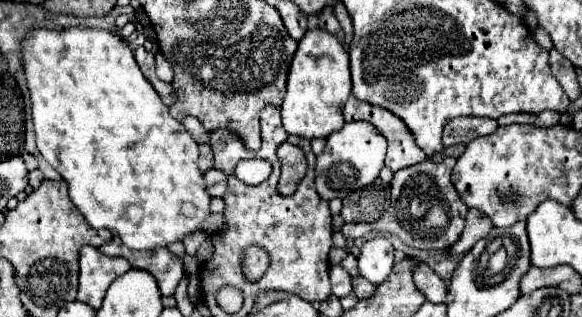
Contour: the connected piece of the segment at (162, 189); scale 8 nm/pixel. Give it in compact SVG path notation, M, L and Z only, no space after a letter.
M37 28L27 36L23 42L23 68L31 92L33 102L33 124L37 134L37 148L43 154L43 158L61 174L63 180L69 184L69 198L79 208L79 212L85 216L85 220L93 228L107 228L111 232L117 232L123 244L131 250L155 250L161 246L171 246L173 242L183 242L189 234L203 230L203 222L211 216L211 196L205 192L203 186L203 174L199 172L197 160L199 160L199 146L195 144L193 136L183 128L181 122L171 118L169 108L161 104L159 94L155 88L151 88L149 80L141 74L133 52L129 50L127 42L117 38L115 34L107 30L91 30L91 28L69 28L65 32L57 30L41 30Z

